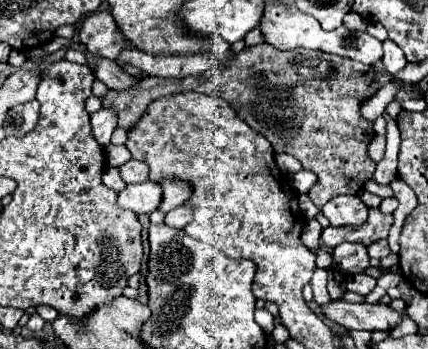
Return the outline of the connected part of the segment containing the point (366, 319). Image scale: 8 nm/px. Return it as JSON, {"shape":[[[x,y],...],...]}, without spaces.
{"shape":[[[342,299],[330,301],[320,307],[322,315],[332,323],[342,325],[344,329],[364,329],[364,331],[390,331],[400,321],[400,311],[390,309],[388,305],[370,305],[370,303],[346,303]]]}

